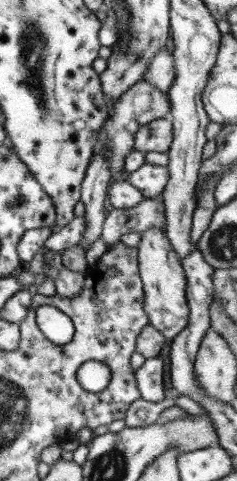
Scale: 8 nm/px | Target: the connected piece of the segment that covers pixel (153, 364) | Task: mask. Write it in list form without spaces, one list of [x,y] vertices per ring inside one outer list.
[[[159,357],[146,359],[145,363],[135,370],[135,381],[140,391],[140,401],[157,403],[165,398],[163,375],[165,363]]]

